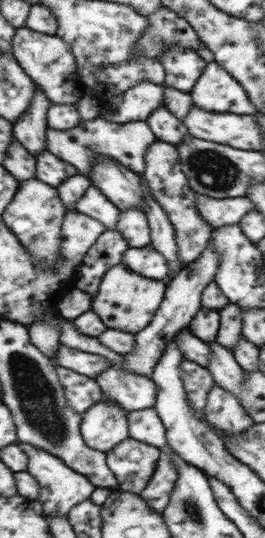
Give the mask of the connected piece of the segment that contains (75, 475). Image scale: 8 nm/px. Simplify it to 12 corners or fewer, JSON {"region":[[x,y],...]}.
{"region":[[17,444],[47,517],[67,519],[95,485],[51,453]]}

